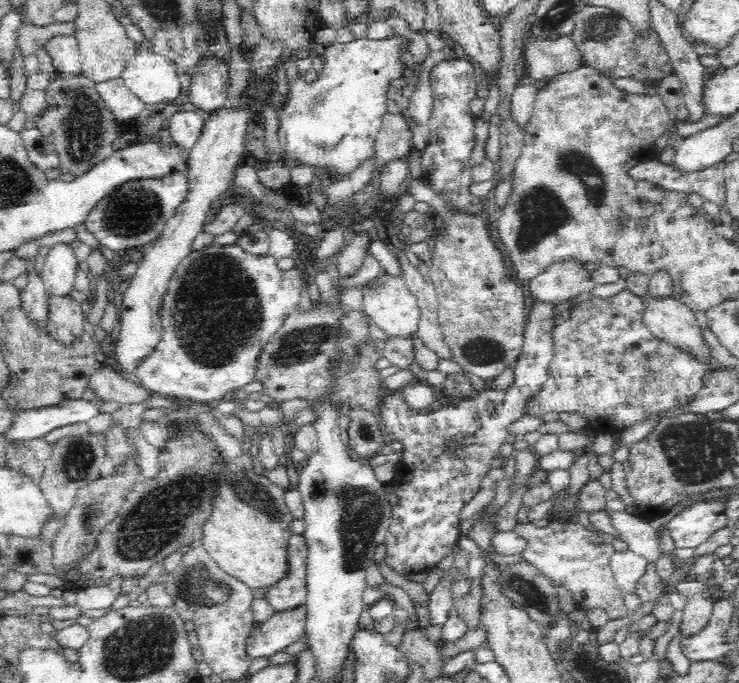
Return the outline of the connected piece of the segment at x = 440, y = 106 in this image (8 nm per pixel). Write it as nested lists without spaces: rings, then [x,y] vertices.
[[[448,59],[446,62],[442,62],[442,64],[434,65],[434,68],[430,70],[430,84],[432,87],[432,93],[434,93],[434,102],[433,108],[431,110],[431,115],[429,118],[430,122],[430,133],[427,148],[422,151],[422,177],[420,178],[421,186],[428,192],[433,192],[436,194],[438,199],[444,201],[445,207],[448,208],[448,211],[452,211],[454,215],[468,215],[470,217],[482,217],[486,218],[484,215],[484,204],[482,204],[482,198],[478,198],[478,196],[474,196],[472,192],[470,192],[470,186],[474,183],[473,180],[473,162],[472,158],[472,149],[476,143],[476,135],[474,134],[474,122],[476,117],[471,113],[471,108],[469,107],[470,101],[476,97],[476,92],[478,92],[478,81],[476,82],[477,77],[476,68],[474,68],[474,64],[472,61],[468,61],[465,59]]]

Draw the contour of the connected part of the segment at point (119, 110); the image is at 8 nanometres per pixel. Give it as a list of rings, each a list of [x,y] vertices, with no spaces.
[[[121,76],[97,83],[96,90],[106,103],[106,107],[114,112],[118,120],[124,120],[124,122],[136,118],[146,105],[142,100],[138,100],[138,95],[132,94]]]

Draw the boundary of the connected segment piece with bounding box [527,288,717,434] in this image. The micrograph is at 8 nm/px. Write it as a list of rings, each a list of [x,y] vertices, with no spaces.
[[[628,288],[609,298],[591,297],[573,306],[570,318],[552,329],[553,357],[548,376],[540,392],[528,404],[528,417],[542,418],[550,412],[576,413],[587,421],[588,428],[595,434],[621,433],[647,421],[671,417],[680,412],[680,408],[687,407],[717,363],[701,361],[694,352],[654,337],[641,320],[644,309],[643,299]]]

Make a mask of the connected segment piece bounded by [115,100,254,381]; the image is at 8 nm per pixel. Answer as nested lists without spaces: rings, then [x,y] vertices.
[[[252,100],[242,102],[234,108],[220,107],[211,110],[208,115],[208,120],[205,120],[205,126],[201,132],[201,136],[195,143],[189,154],[189,170],[186,174],[189,181],[189,192],[185,202],[178,208],[177,214],[167,222],[162,236],[146,248],[146,252],[140,261],[141,266],[135,273],[133,280],[130,282],[130,287],[124,292],[122,304],[120,307],[120,334],[116,342],[117,371],[122,375],[124,380],[136,381],[136,370],[139,365],[148,358],[156,350],[157,344],[162,336],[162,317],[160,308],[162,308],[162,298],[168,292],[172,276],[176,273],[178,266],[192,252],[192,242],[198,232],[203,232],[204,220],[207,215],[210,215],[212,204],[220,199],[220,196],[226,192],[230,186],[230,181],[234,178],[234,170],[240,164],[240,158],[245,150],[246,134],[248,133],[248,122],[254,118],[254,110]]]

